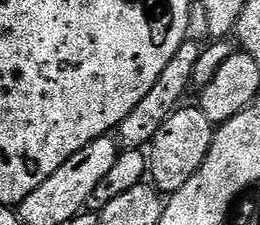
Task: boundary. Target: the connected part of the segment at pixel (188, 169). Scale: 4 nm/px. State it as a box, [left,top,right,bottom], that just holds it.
[149,105,215,196]

